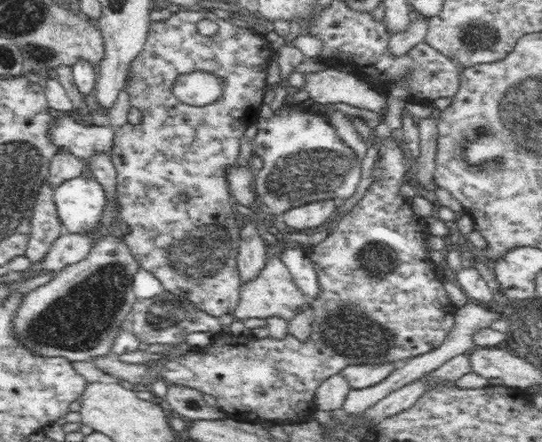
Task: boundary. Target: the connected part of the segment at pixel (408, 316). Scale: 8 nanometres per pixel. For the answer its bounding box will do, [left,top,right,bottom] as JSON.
[93,136,457,422]

